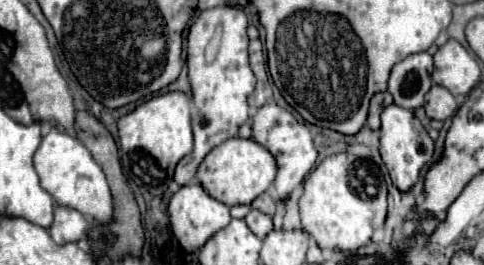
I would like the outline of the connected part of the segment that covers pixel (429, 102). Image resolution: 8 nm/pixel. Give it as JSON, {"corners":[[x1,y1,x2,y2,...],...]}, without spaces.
{"corners":[[433,85,431,91,427,93,423,107,425,107,425,113,429,119,445,121,445,119,453,117,453,113,457,111,457,101,445,87]]}

